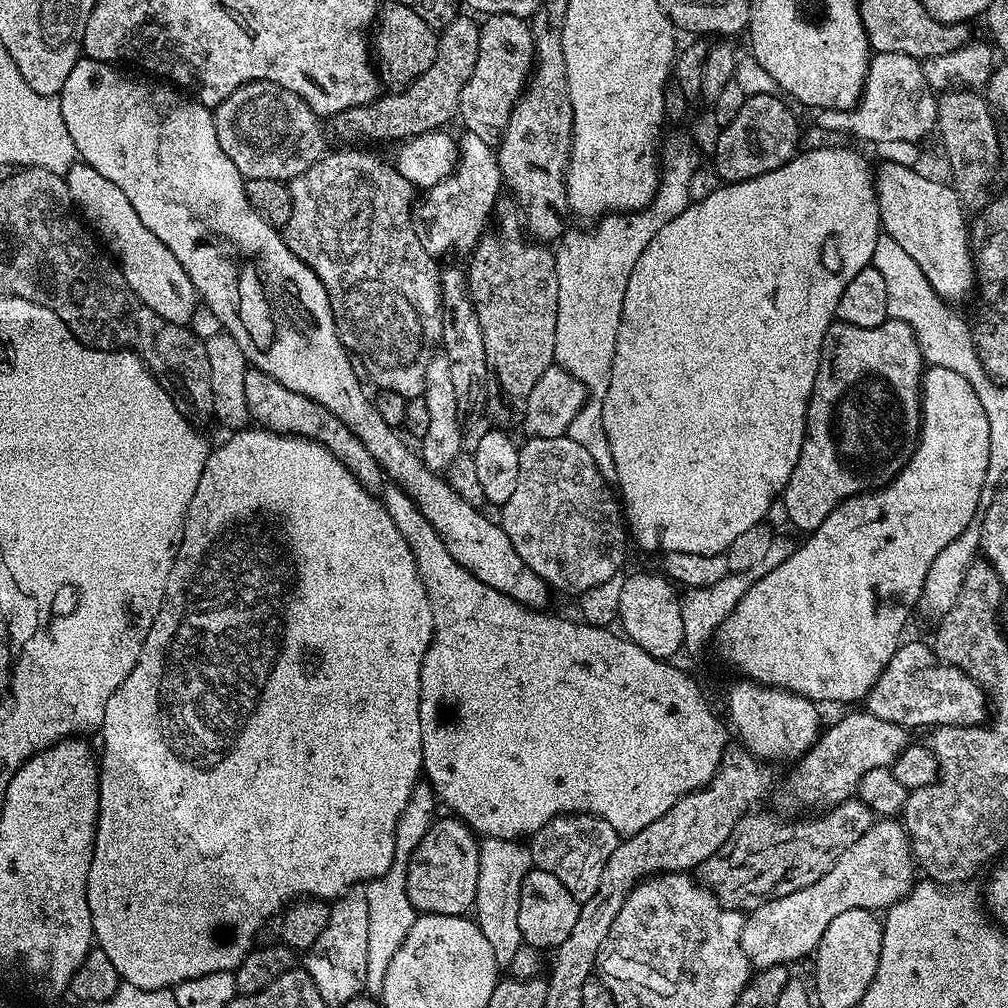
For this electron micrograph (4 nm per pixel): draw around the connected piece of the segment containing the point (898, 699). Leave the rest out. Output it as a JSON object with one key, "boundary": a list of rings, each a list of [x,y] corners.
{"boundary":[[[905,639],[896,653],[890,658],[886,670],[874,682],[866,697],[866,711],[874,714],[874,718],[882,718],[886,722],[894,722],[906,730],[925,728],[931,730],[941,724],[957,724],[960,728],[967,728],[970,724],[983,724],[990,716],[990,700],[977,680],[972,680],[965,672],[945,664],[936,659],[935,651],[928,648],[920,640]]]}

